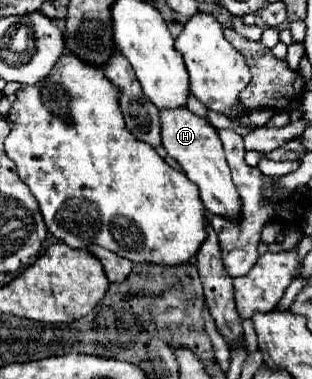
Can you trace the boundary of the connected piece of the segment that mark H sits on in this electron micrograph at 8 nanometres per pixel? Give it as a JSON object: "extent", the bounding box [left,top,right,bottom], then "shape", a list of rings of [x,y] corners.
{"extent":[161,110,241,220],"shape":[[[161,110],[161,136],[163,136],[163,146],[167,154],[175,158],[179,166],[183,168],[183,172],[187,174],[187,178],[199,186],[205,208],[211,214],[237,220],[241,210],[239,208],[241,198],[231,180],[231,170],[227,166],[217,130],[209,126],[203,118],[191,114],[189,110]]]}

